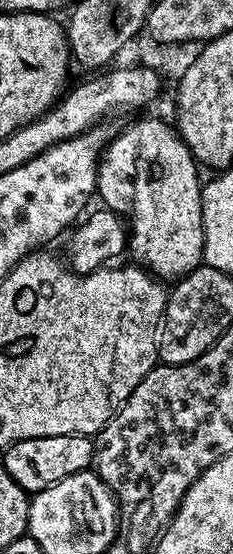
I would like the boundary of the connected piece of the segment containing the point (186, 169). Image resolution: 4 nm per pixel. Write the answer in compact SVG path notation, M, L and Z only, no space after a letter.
M139 119L132 127L120 130L99 161L95 185L98 198L103 198L102 206L129 216L129 251L135 254L134 262L163 281L178 281L203 263L203 188L198 170L178 130L159 119Z

